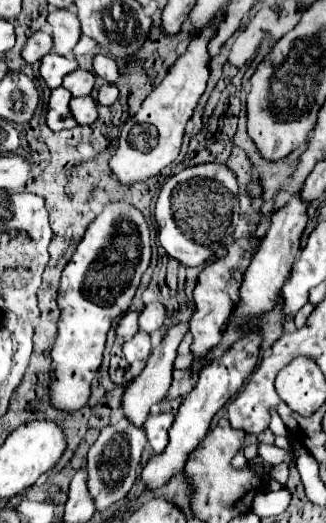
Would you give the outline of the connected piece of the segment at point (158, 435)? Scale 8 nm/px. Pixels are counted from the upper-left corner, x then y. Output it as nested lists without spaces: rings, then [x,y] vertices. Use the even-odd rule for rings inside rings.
[[[247,331],[243,335],[243,339],[233,343],[219,359],[209,361],[199,371],[199,381],[197,381],[195,389],[183,399],[183,403],[181,403],[181,407],[179,407],[179,411],[175,415],[175,421],[173,421],[171,413],[159,413],[159,415],[149,415],[147,417],[145,435],[147,435],[147,441],[149,441],[151,449],[153,449],[153,453],[157,453],[143,467],[143,473],[141,473],[141,477],[143,477],[143,481],[147,483],[149,489],[161,487],[169,477],[183,471],[185,459],[195,449],[195,443],[199,443],[207,435],[213,415],[241,389],[245,379],[253,373],[253,369],[257,365],[257,359],[259,359],[261,343],[263,343],[263,337],[261,337],[259,331]],[[167,431],[169,431],[169,435],[167,435]]]

